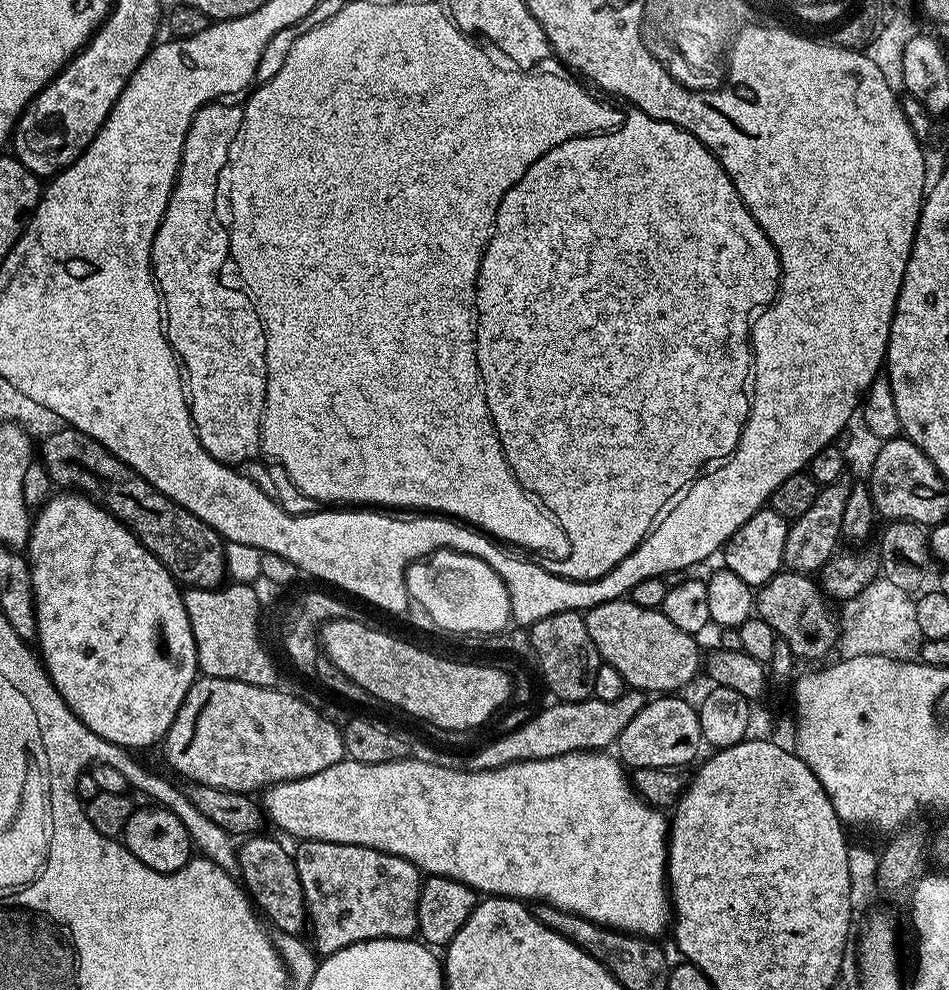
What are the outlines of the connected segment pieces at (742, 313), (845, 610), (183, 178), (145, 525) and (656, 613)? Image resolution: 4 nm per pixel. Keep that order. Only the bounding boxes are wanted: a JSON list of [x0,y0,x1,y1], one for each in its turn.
[[474,108,780,580],[838,576,925,663],[152,102,268,466],[38,426,226,588],[583,598,702,694]]

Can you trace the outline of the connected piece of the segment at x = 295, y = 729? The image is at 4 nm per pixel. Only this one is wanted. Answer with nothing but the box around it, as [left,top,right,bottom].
[162,675,345,794]

